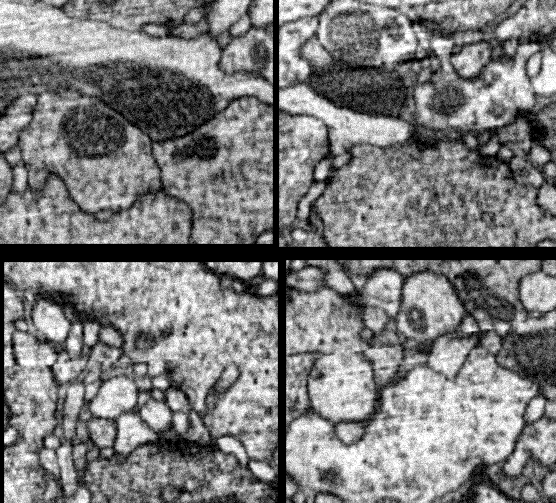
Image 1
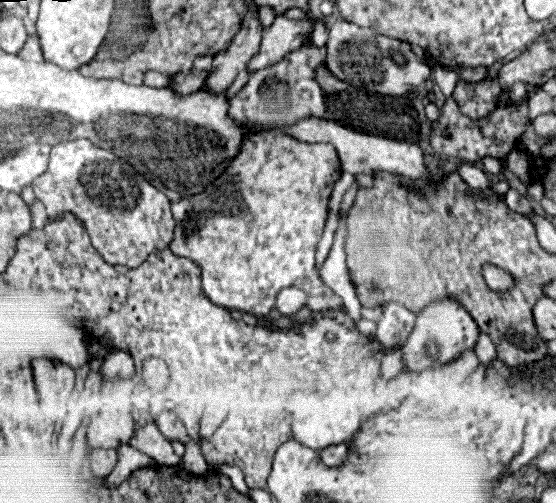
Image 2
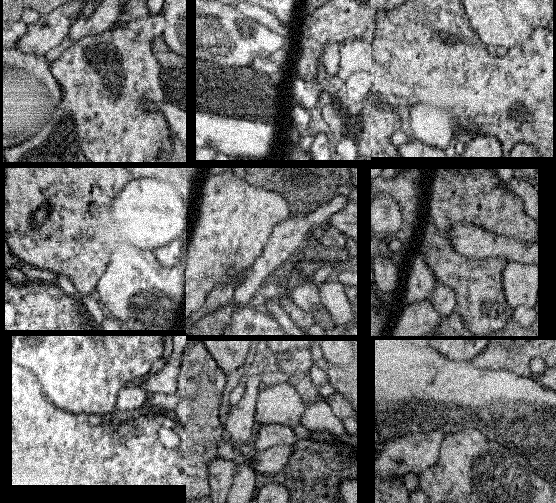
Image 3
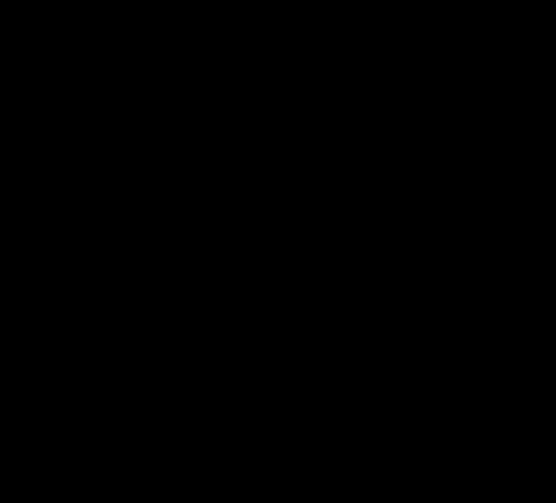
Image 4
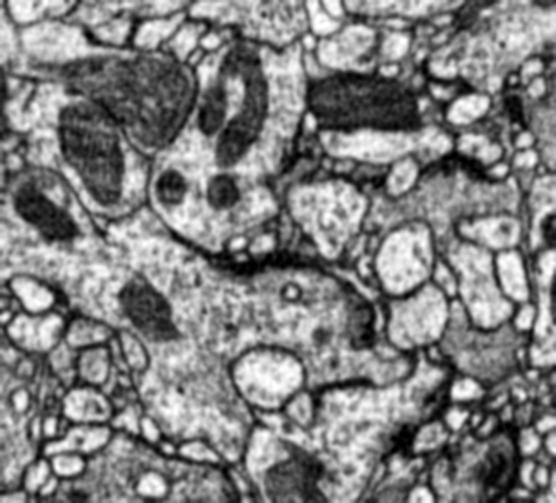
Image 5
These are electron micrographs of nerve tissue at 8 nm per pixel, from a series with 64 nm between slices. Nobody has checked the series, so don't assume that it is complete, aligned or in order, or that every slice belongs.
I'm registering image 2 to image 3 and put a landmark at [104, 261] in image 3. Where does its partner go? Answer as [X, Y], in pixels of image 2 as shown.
[273, 460]

